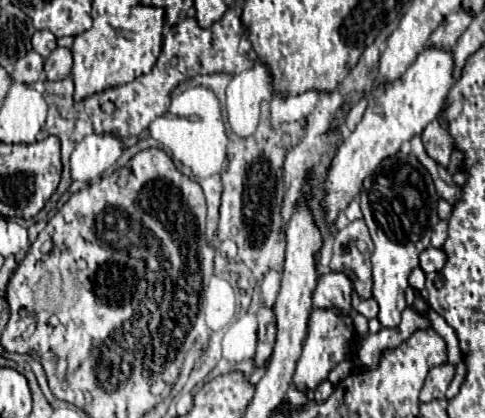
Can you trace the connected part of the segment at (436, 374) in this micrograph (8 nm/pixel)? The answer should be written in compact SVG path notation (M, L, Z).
M441 364L441 366L431 368L424 382L423 390L420 392L420 402L445 398L445 390L447 390L449 382L453 380L453 374L455 374L455 368L451 364Z

